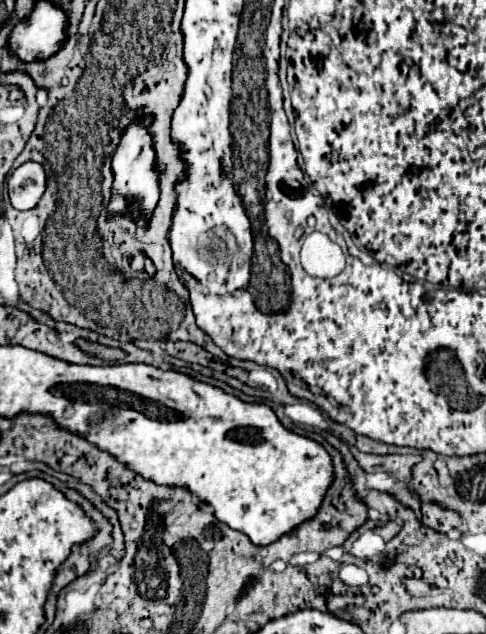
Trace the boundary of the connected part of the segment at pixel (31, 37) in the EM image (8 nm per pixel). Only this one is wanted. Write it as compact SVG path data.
M39 1L29 19L13 29L9 37L9 51L23 61L47 59L61 47L65 25L67 17L63 9L49 1Z

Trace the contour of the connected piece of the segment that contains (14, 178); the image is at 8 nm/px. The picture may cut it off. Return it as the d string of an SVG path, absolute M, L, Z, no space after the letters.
M27 161L17 167L7 183L11 205L19 211L35 209L47 189L47 173L41 163Z

